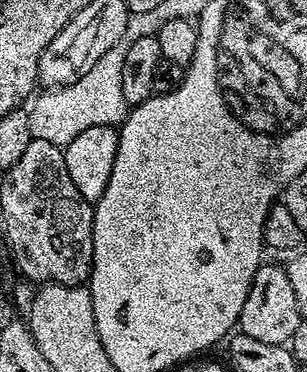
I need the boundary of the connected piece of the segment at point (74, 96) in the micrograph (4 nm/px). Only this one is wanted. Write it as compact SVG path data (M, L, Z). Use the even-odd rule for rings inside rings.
M119 42L114 49L102 53L90 73L78 77L78 81L65 87L41 90L31 100L32 107L27 108L32 138L50 141L55 147L63 149L70 141L74 141L74 137L78 137L78 133L94 129L94 125L116 127L123 123L130 108L126 97L122 97L122 61L126 61L126 46Z

